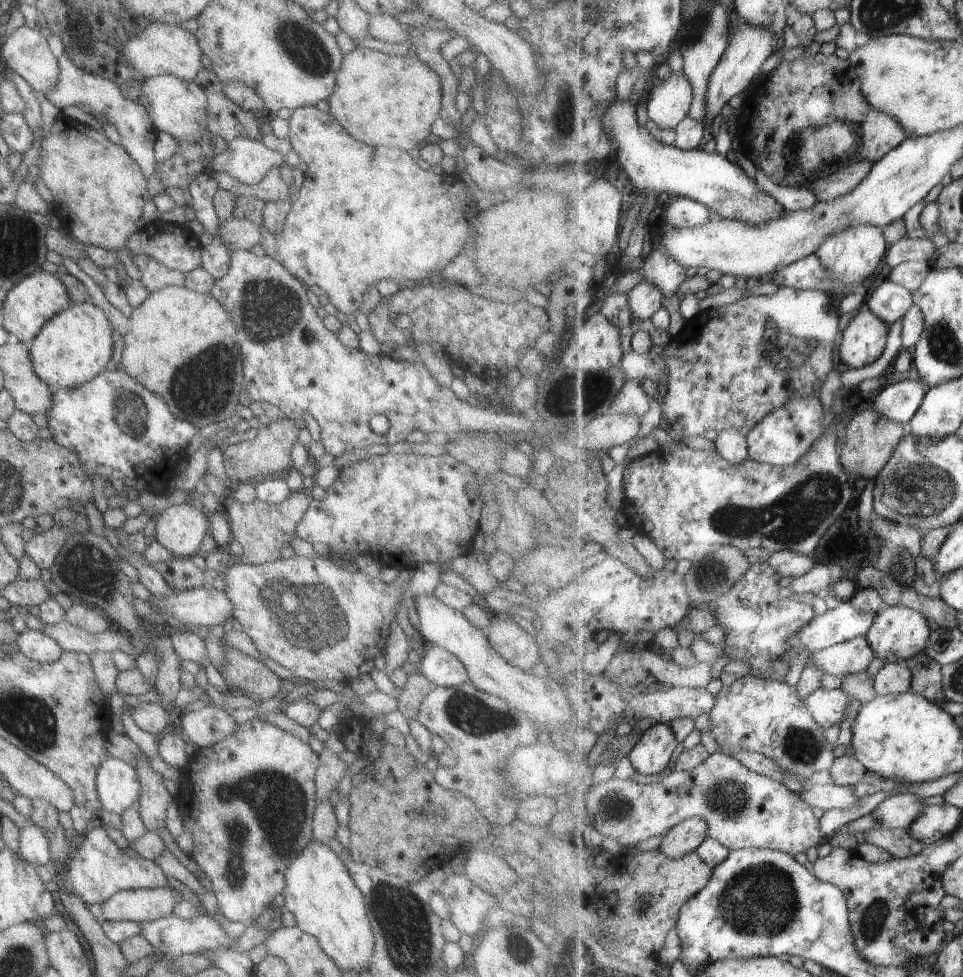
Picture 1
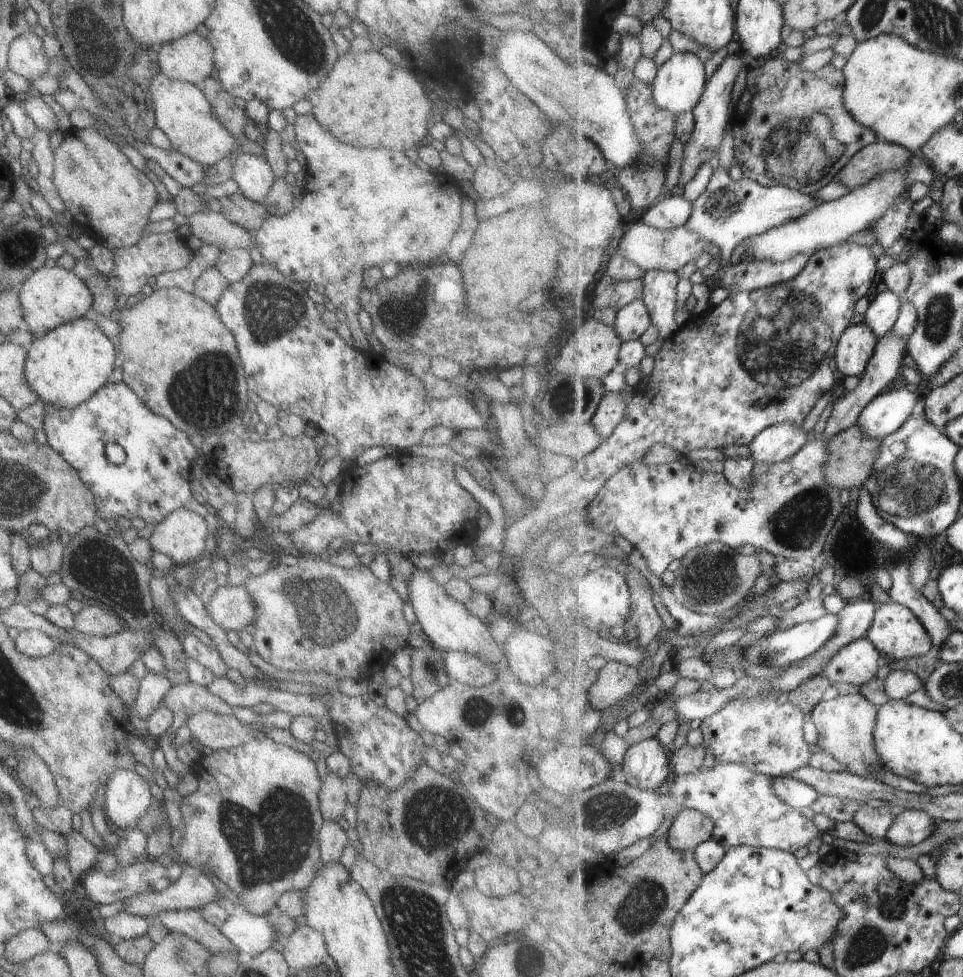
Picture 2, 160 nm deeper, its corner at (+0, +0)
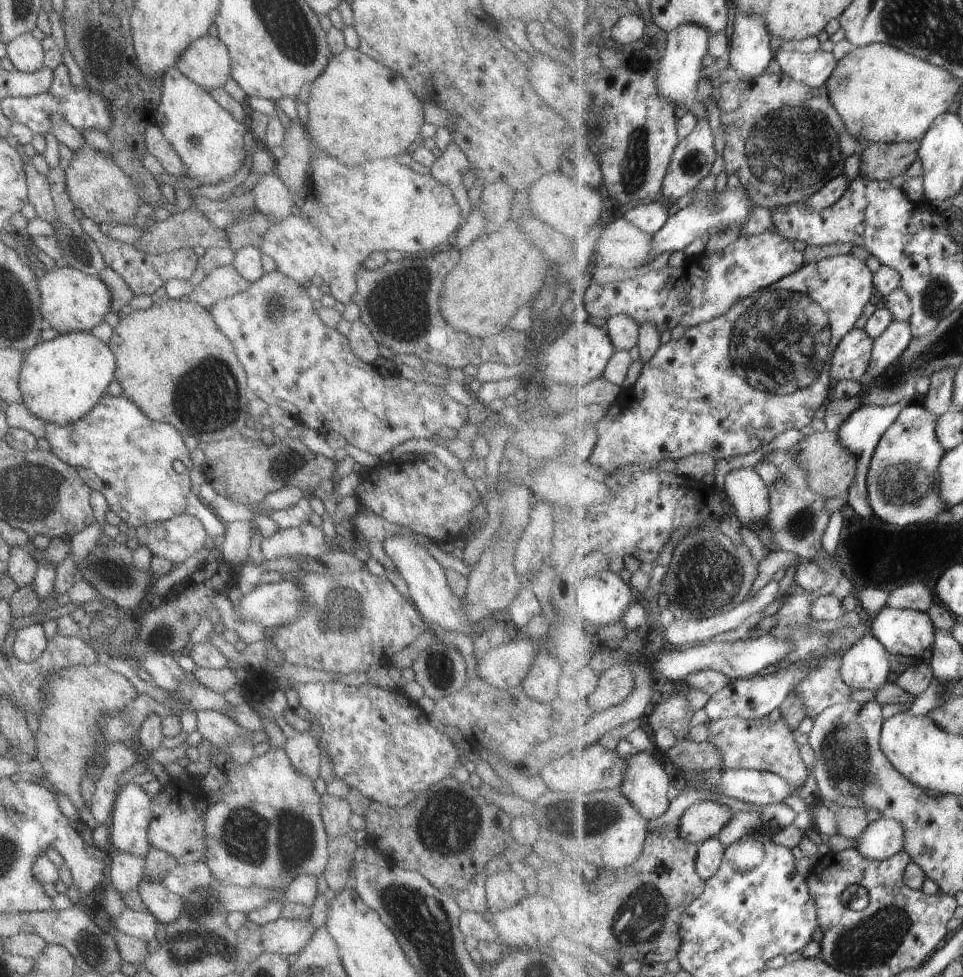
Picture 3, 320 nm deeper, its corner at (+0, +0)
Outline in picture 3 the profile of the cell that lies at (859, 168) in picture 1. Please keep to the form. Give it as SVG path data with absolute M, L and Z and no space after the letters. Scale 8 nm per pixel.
M919 140L905 143L871 143L861 154L861 173L871 180L889 181L906 174L920 152Z

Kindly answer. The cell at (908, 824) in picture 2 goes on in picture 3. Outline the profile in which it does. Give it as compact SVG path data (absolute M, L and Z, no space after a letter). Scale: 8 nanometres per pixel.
M881 817L871 823L871 826L857 838L857 848L867 858L887 861L899 852L904 851L907 830L905 824L896 819Z

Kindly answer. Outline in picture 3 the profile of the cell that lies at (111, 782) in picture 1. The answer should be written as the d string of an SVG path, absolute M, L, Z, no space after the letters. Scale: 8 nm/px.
M133 782L121 785L115 794L109 820L111 824L109 824L108 841L116 850L144 858L147 850L151 849L151 844L147 842L147 826L151 821L150 797L147 792Z

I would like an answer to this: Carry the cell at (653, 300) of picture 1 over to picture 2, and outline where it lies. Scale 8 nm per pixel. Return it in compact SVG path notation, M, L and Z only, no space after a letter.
M644 299L633 301L618 313L614 324L619 336L625 341L636 341L651 328L651 315Z

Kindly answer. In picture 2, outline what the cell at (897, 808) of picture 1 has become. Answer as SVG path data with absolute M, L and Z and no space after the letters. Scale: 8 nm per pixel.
M878 803L876 806L875 804L860 805L859 810L853 814L853 821L873 840L883 839L896 819L896 816L892 816L889 812L890 806L890 803L883 803L881 806Z

